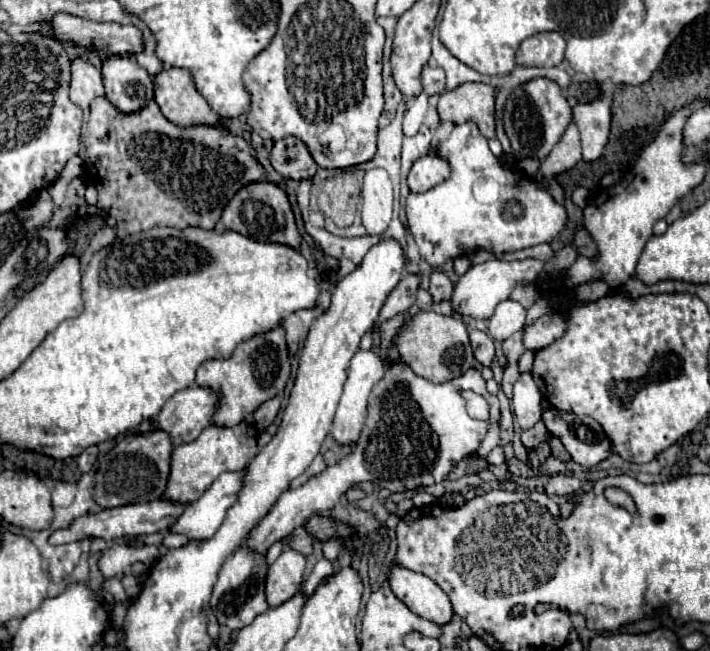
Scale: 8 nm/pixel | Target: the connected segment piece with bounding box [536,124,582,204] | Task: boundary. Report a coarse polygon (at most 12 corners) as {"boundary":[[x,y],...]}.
{"boundary":[[574,124],[552,148],[536,174],[556,202],[564,204],[556,174],[582,160],[580,134]]}

